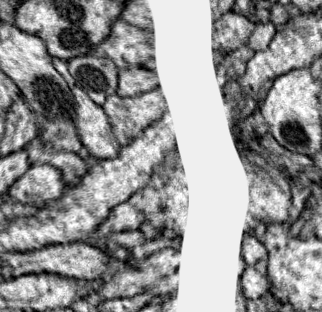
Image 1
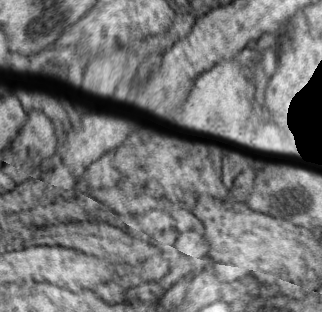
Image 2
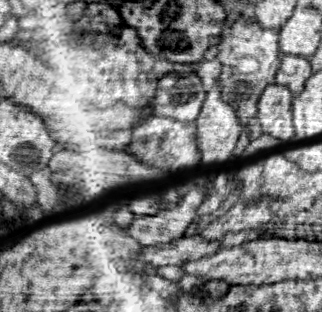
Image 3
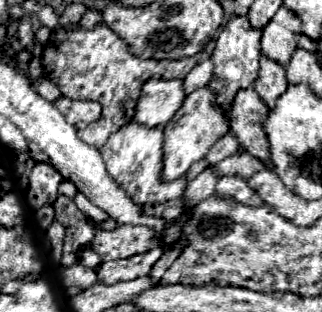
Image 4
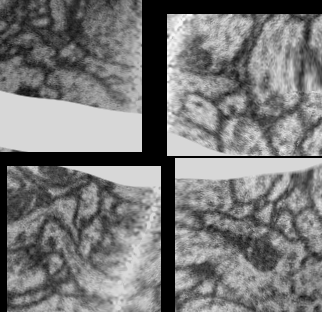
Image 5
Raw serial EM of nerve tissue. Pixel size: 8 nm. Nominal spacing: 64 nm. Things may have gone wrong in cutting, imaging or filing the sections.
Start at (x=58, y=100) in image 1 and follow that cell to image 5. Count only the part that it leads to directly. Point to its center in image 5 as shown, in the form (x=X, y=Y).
(x=273, y=68)

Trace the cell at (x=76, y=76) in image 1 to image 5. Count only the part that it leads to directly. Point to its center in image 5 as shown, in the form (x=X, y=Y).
(x=202, y=111)

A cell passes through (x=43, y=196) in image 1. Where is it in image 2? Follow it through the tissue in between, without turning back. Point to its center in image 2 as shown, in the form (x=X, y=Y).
(x=39, y=134)

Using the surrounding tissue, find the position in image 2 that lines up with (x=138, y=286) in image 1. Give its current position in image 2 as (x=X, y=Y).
(x=164, y=267)

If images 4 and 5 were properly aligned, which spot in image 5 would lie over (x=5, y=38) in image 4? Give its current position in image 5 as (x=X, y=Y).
(x=38, y=2)

